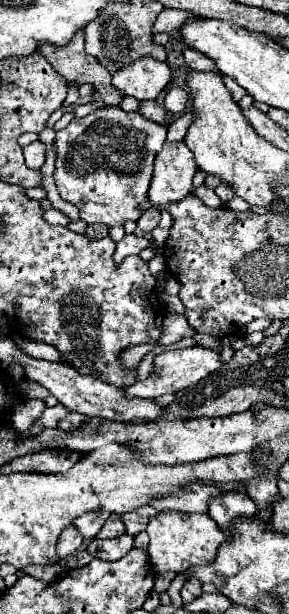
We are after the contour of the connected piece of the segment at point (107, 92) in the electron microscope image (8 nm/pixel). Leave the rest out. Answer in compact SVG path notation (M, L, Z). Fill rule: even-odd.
M77 34L69 46L55 48L49 44L39 46L39 54L47 58L47 62L69 82L75 86L91 84L93 94L87 98L81 98L81 104L93 104L95 100L101 100L103 106L119 106L121 104L121 92L111 86L111 74L89 54L85 54L83 46L83 34Z

